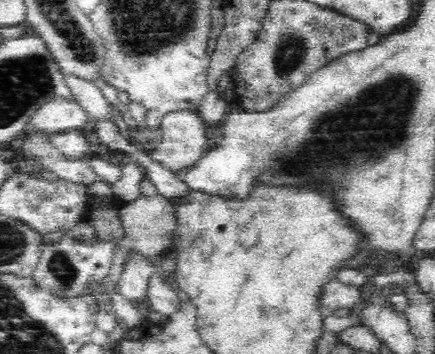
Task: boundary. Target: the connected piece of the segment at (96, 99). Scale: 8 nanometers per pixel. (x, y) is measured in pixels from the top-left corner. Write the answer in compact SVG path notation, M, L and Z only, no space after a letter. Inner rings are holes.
M66 76L66 87L70 89L71 94L74 96L76 102L80 103L88 114L88 119L109 120L109 104L102 92L97 88L95 82L85 80L80 76Z

